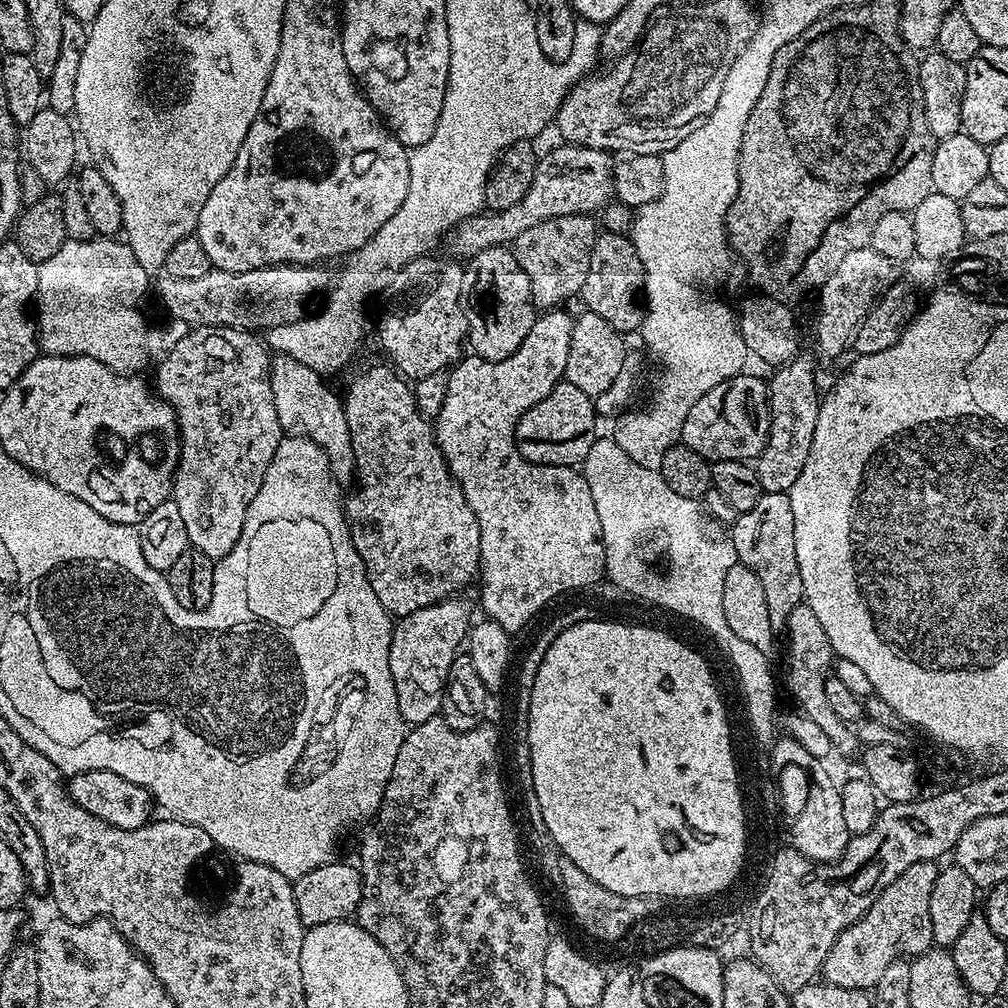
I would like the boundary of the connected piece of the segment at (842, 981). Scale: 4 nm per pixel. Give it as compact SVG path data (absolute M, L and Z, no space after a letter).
M934 860L912 864L906 874L902 874L893 884L886 886L884 891L873 899L864 915L844 931L830 950L822 969L822 976L829 984L837 984L843 988L871 989L882 978L883 971L898 959L896 951L901 948L904 952L919 954L933 947L932 938L932 895L938 882L941 865Z

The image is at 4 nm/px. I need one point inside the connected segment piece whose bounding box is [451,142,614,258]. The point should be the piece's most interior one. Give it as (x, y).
(571, 179)

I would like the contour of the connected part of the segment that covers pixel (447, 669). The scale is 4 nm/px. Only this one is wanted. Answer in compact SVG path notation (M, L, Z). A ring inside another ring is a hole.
M449 598L424 608L413 608L393 627L390 670L396 692L400 695L400 713L405 725L426 722L446 704L452 663L456 660L460 644L462 648L470 632L468 604L460 599L464 598Z

